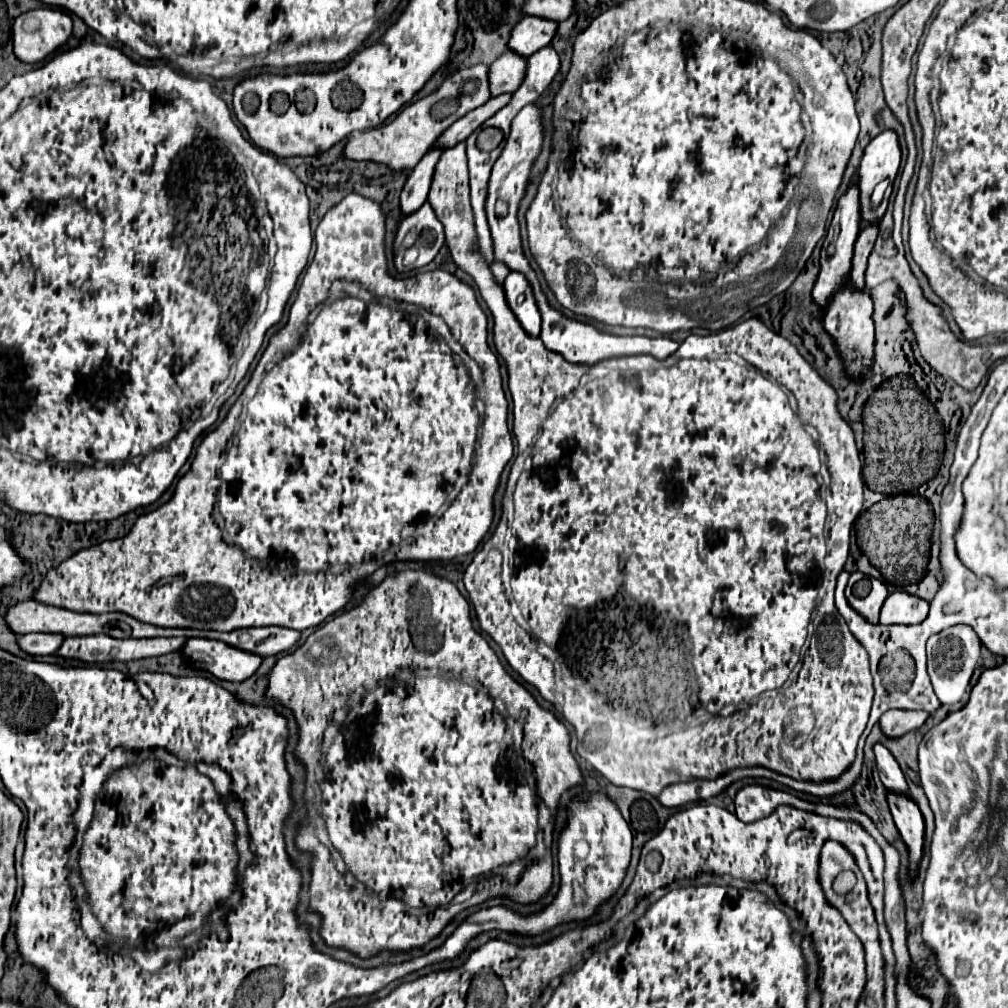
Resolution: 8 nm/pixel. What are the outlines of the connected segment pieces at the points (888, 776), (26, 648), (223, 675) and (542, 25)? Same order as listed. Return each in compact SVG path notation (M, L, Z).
M880 743L874 745L874 753L876 753L876 767L878 767L878 775L880 775L882 785L892 793L908 795L908 785L906 785L904 773L900 771L892 753Z
M28 633L18 637L18 647L28 655L52 655L62 645L62 635Z
M188 639L180 651L182 653L192 653L192 651L208 653L212 659L212 665L206 667L206 671L222 681L244 681L250 675L254 675L254 671L262 663L262 657L258 655L234 649L222 641L210 641L210 639Z
M524 17L510 33L510 51L520 57L530 57L542 47L548 47L556 33L556 23L540 17Z

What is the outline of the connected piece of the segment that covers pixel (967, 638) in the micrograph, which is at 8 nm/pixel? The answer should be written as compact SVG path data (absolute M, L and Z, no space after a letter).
M966 625L948 627L928 639L928 643L926 643L928 675L930 675L934 693L940 699L940 703L958 703L962 699L962 695L966 693L968 681L974 673L976 661L980 659L980 649L982 649L982 643L980 643L978 635Z

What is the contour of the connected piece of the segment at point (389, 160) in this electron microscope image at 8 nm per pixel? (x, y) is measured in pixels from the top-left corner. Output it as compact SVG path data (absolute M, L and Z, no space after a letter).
M472 65L460 69L452 73L448 79L444 79L444 83L436 91L404 107L392 123L386 123L370 131L352 133L348 137L348 143L344 145L344 157L352 161L378 161L380 165L386 165L396 173L410 173L414 165L418 165L418 161L428 153L430 145L442 135L442 131L446 131L468 111L484 105L488 99L488 67Z

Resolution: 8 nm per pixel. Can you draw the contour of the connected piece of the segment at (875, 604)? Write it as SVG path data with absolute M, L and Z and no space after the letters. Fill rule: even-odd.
M870 579L870 593L866 597L860 599L850 593L846 599L854 611L858 611L862 617L866 617L866 621L878 623L878 615L880 615L886 595L888 595L886 585L880 579Z

